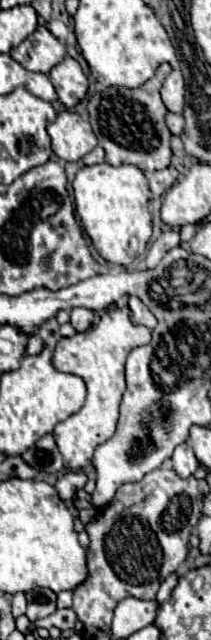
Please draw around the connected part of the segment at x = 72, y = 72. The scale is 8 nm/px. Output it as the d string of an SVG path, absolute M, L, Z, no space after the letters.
M66 56L58 66L52 68L52 72L48 74L56 92L58 92L58 98L64 106L68 108L74 108L80 100L86 98L88 94L88 78L84 76L80 64Z

